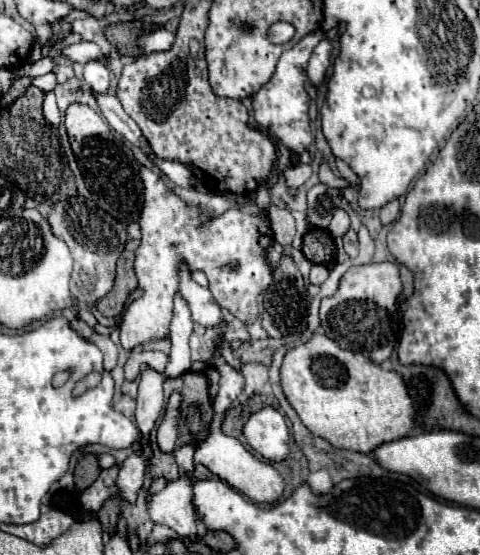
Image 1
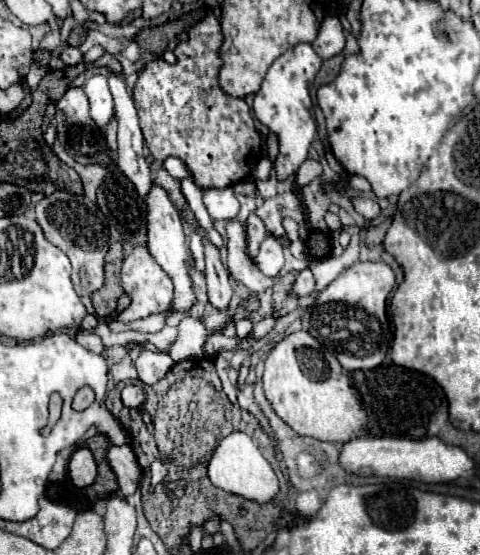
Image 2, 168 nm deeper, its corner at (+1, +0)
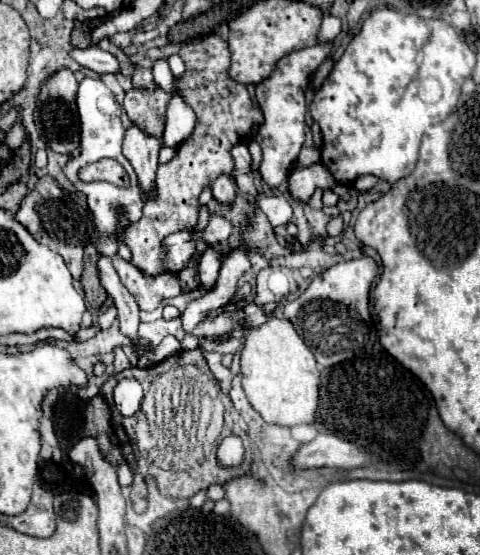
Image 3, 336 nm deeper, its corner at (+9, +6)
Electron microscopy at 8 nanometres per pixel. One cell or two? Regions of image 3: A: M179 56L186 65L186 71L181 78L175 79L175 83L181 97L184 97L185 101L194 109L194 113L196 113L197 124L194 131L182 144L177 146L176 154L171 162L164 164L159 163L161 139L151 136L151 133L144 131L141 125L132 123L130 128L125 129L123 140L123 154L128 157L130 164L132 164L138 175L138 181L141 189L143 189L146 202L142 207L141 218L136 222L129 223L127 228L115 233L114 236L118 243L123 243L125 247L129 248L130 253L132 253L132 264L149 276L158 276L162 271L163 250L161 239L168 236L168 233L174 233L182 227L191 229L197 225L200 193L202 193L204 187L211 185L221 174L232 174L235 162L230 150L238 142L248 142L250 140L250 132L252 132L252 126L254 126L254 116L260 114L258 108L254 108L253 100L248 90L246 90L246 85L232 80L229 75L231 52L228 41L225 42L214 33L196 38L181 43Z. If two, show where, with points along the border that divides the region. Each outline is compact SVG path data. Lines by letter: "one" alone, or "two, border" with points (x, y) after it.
A: two, border (159, 163), (154, 179), (156, 193), (151, 199), (146, 201)

